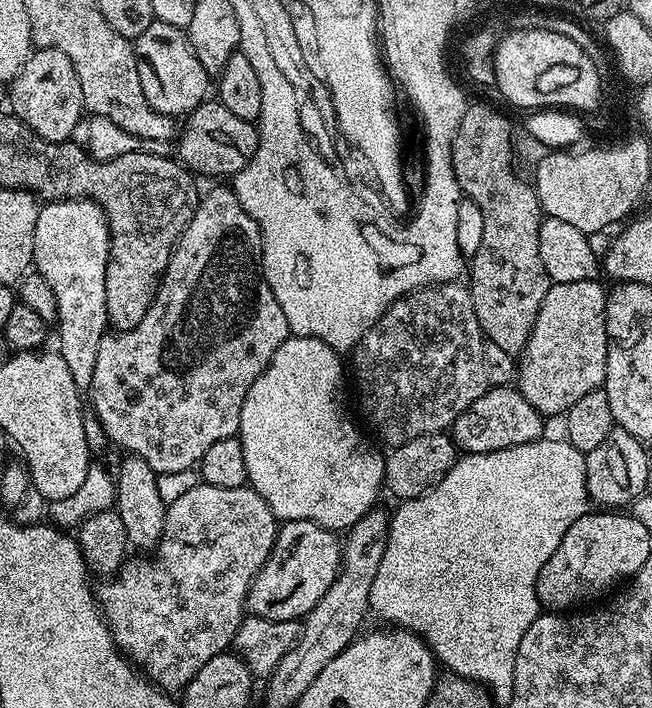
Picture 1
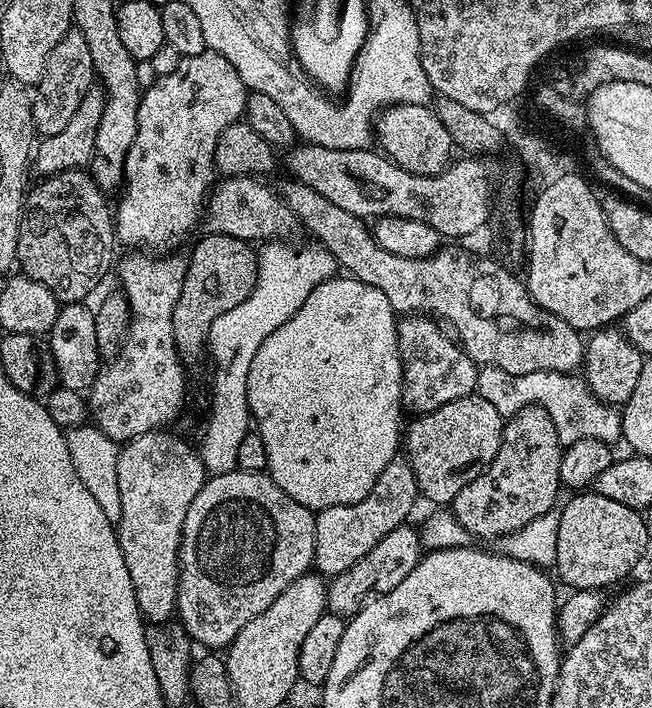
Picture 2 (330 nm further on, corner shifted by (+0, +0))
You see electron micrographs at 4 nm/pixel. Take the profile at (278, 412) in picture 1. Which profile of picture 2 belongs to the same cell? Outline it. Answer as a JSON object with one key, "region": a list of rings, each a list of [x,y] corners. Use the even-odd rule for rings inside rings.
{"region":[[[337,274],[331,280],[324,280],[314,290],[310,290],[310,298],[298,306],[298,310],[274,334],[270,334],[258,346],[258,354],[254,354],[254,362],[250,362],[250,378],[248,379],[248,401],[252,411],[255,431],[259,432],[262,442],[266,442],[266,469],[272,481],[294,498],[302,506],[319,510],[330,506],[342,506],[362,502],[374,490],[374,482],[378,482],[378,474],[386,470],[391,460],[397,459],[402,448],[402,424],[400,428],[400,412],[402,413],[402,390],[404,389],[404,367],[400,357],[400,338],[396,333],[398,314],[390,306],[386,294],[374,286],[366,286],[366,282],[357,280],[347,274]]]}

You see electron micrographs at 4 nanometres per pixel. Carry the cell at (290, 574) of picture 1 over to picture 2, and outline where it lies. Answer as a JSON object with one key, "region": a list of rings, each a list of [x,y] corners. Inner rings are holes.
{"region":[[[407,459],[391,460],[378,474],[378,482],[374,482],[374,490],[362,502],[343,504],[321,508],[315,513],[316,545],[312,559],[315,571],[325,578],[331,578],[350,570],[362,554],[370,554],[390,530],[402,526],[409,519],[416,500],[420,496],[420,487],[414,478],[414,470]]]}

